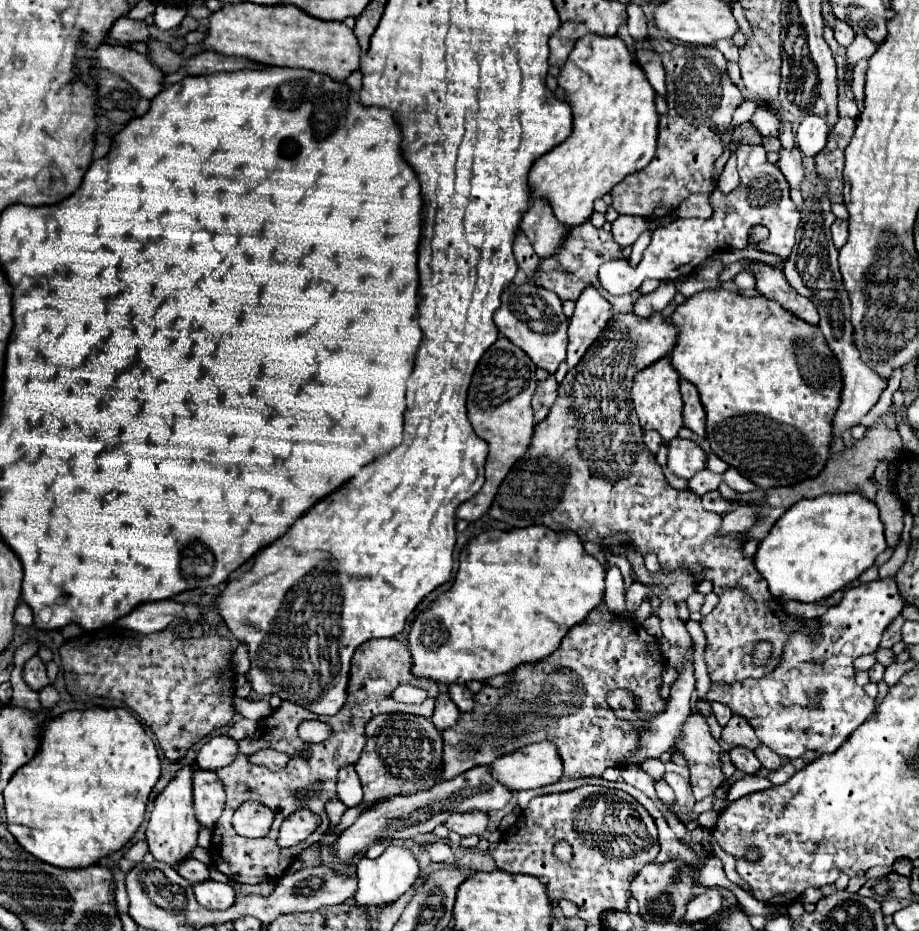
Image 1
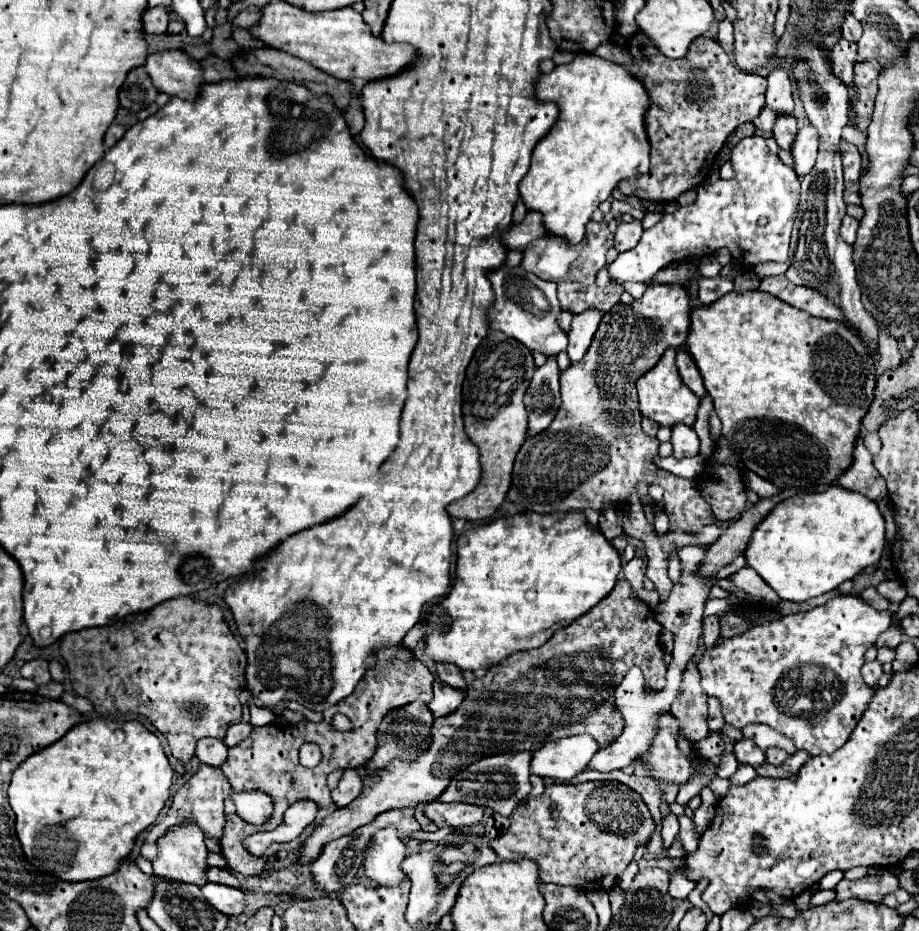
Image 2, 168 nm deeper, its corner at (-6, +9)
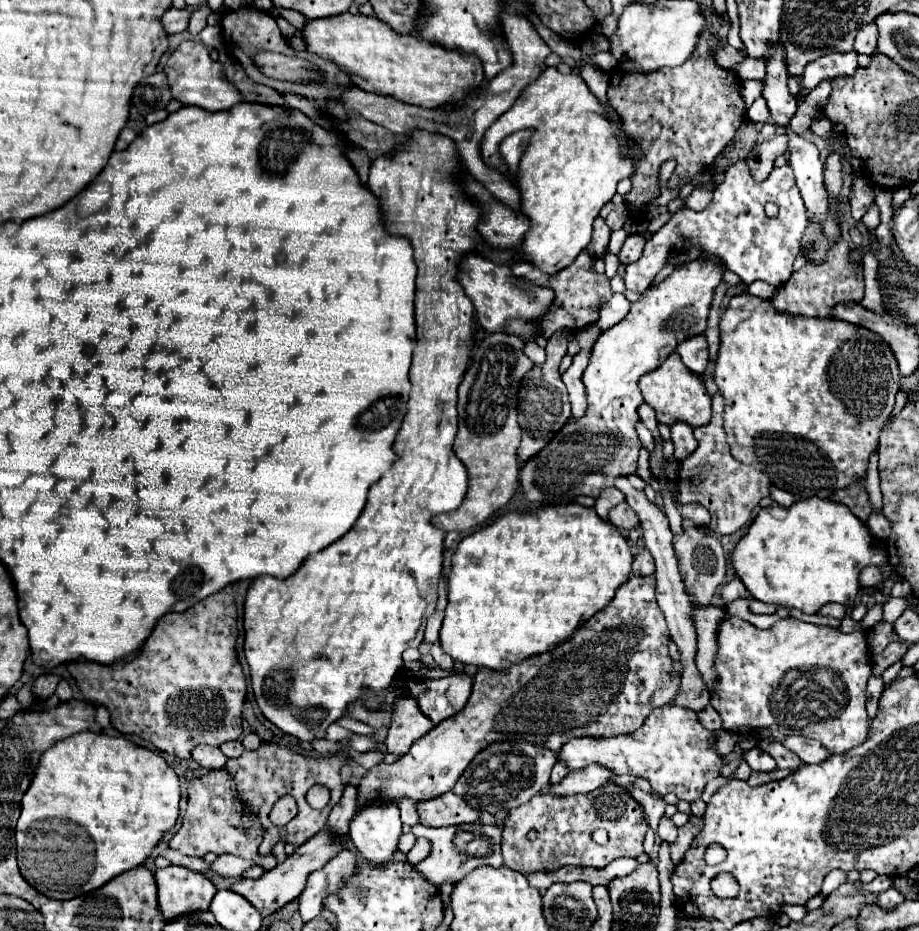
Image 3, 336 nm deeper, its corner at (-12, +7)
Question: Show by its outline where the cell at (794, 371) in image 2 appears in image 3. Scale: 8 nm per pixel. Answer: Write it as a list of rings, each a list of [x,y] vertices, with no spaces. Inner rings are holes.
[[[748,292],[732,296],[728,308],[722,314],[720,350],[718,350],[718,358],[716,358],[714,382],[716,382],[716,386],[724,398],[724,430],[728,436],[728,444],[732,448],[732,456],[736,460],[740,460],[742,464],[758,468],[760,472],[764,472],[770,478],[770,482],[774,486],[778,486],[786,492],[792,492],[794,496],[798,496],[798,500],[812,498],[812,496],[830,498],[832,492],[846,488],[852,482],[866,476],[868,458],[876,450],[878,434],[880,434],[886,418],[890,416],[890,412],[894,408],[894,398],[900,390],[898,380],[900,380],[900,372],[896,368],[896,358],[892,356],[892,350],[888,348],[888,344],[884,344],[884,340],[880,340],[870,330],[864,330],[862,326],[848,324],[842,320],[832,320],[832,318],[820,320],[820,318],[808,318],[808,316],[792,316],[788,312],[776,310],[770,300],[752,296]]]

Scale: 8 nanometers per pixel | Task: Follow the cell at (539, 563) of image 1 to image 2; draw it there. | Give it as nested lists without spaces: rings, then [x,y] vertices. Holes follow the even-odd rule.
[[[518,514],[494,520],[458,536],[456,580],[448,596],[432,610],[426,622],[426,654],[436,662],[456,664],[460,670],[490,668],[520,650],[548,642],[560,626],[568,626],[594,604],[604,600],[622,572],[618,550],[604,534],[590,526],[584,514]]]

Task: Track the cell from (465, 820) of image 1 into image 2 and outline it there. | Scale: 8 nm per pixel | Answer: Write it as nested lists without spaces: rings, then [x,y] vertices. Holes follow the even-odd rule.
[[[428,802],[424,804],[424,814],[438,824],[440,828],[444,826],[452,826],[452,828],[460,828],[460,826],[472,826],[478,824],[484,816],[484,808],[474,806],[474,804],[464,804],[464,802]]]

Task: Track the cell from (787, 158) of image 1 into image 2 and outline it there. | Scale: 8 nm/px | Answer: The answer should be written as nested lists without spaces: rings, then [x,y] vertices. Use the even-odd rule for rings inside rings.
[[[778,112],[772,134],[774,134],[774,138],[782,150],[790,150],[790,144],[792,144],[794,134],[796,134],[796,118],[792,114]]]

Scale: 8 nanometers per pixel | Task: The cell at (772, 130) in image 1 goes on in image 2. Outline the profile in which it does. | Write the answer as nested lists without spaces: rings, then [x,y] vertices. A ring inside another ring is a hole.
[[[634,34],[626,50],[632,54],[634,64],[626,70],[638,78],[650,98],[650,110],[646,110],[646,136],[650,138],[650,170],[644,176],[622,180],[620,190],[626,196],[638,196],[652,202],[674,202],[682,192],[698,186],[710,172],[710,166],[720,152],[724,140],[744,122],[754,120],[764,106],[766,78],[756,74],[740,72],[730,58],[724,54],[720,44],[714,38],[696,38],[688,54],[680,60],[670,60],[660,54],[644,34]]]

